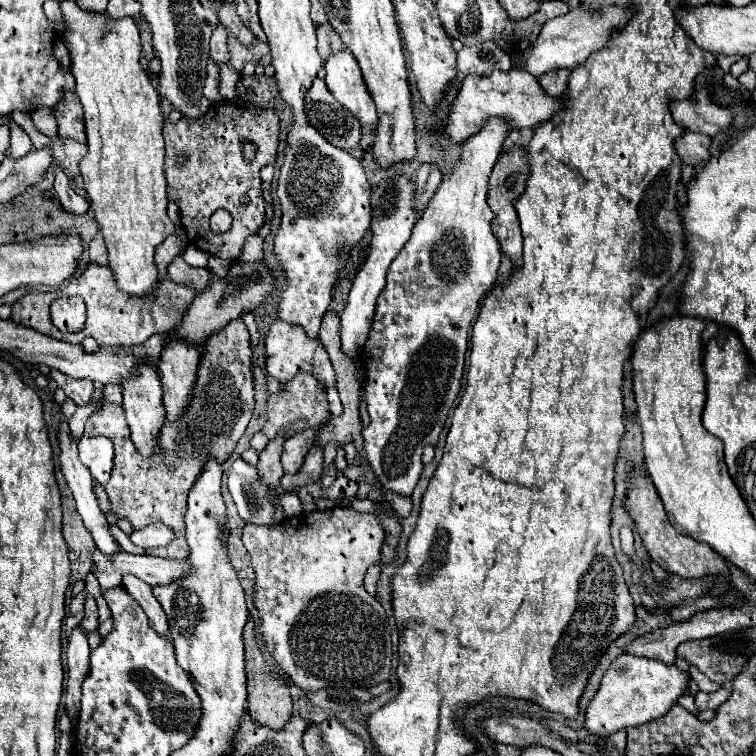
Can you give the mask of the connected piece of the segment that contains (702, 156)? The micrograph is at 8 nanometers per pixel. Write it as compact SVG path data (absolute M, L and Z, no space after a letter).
M685 132L679 140L675 140L675 150L685 164L697 166L711 160L709 144L711 144L709 136L703 136L697 132Z

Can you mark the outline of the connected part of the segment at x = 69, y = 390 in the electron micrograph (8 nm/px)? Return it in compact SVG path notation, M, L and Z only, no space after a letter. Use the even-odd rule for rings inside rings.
M53 370L51 376L53 376L53 380L57 382L57 386L59 386L69 398L73 398L73 400L77 402L77 406L85 406L85 404L91 400L91 390L95 390L91 380L73 380L73 378L57 372L57 370Z

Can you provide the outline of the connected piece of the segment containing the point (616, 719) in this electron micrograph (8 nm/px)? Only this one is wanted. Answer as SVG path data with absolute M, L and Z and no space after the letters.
M621 654L613 660L611 668L605 672L597 694L591 698L585 712L585 730L597 736L609 736L621 728L639 726L661 718L675 700L685 692L687 676L679 672L675 666L665 666L659 660L639 658Z

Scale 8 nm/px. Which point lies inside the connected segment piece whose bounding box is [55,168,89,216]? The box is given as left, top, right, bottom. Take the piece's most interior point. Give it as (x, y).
(72, 202)

